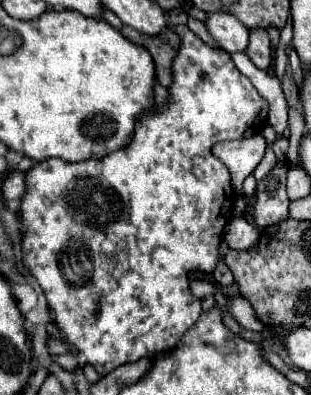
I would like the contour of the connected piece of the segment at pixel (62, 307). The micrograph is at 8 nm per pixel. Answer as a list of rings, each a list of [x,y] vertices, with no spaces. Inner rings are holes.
[[[179,25],[177,35],[181,37],[179,53],[173,61],[173,85],[169,87],[169,107],[157,107],[157,113],[147,113],[141,117],[141,121],[135,127],[135,137],[131,145],[123,151],[113,151],[105,155],[103,159],[87,159],[79,163],[67,163],[61,159],[47,159],[37,163],[33,169],[27,171],[27,193],[23,195],[21,203],[21,219],[25,225],[25,237],[23,237],[23,261],[33,273],[33,277],[39,281],[39,285],[45,291],[47,303],[55,313],[55,325],[67,335],[67,341],[81,353],[81,357],[97,369],[99,375],[111,373],[115,367],[125,363],[135,363],[149,355],[159,355],[161,351],[177,345],[185,331],[193,327],[201,315],[201,299],[197,299],[189,291],[189,271],[205,271],[211,273],[219,259],[219,243],[223,235],[223,227],[227,225],[227,215],[233,205],[233,187],[231,187],[231,175],[225,163],[221,163],[213,153],[211,147],[219,141],[231,141],[231,139],[243,139],[247,131],[253,135],[263,129],[267,123],[267,109],[269,103],[257,93],[257,89],[251,85],[251,81],[239,73],[239,69],[229,59],[229,53],[223,49],[213,49],[205,45],[193,31],[189,31],[185,25]]]

